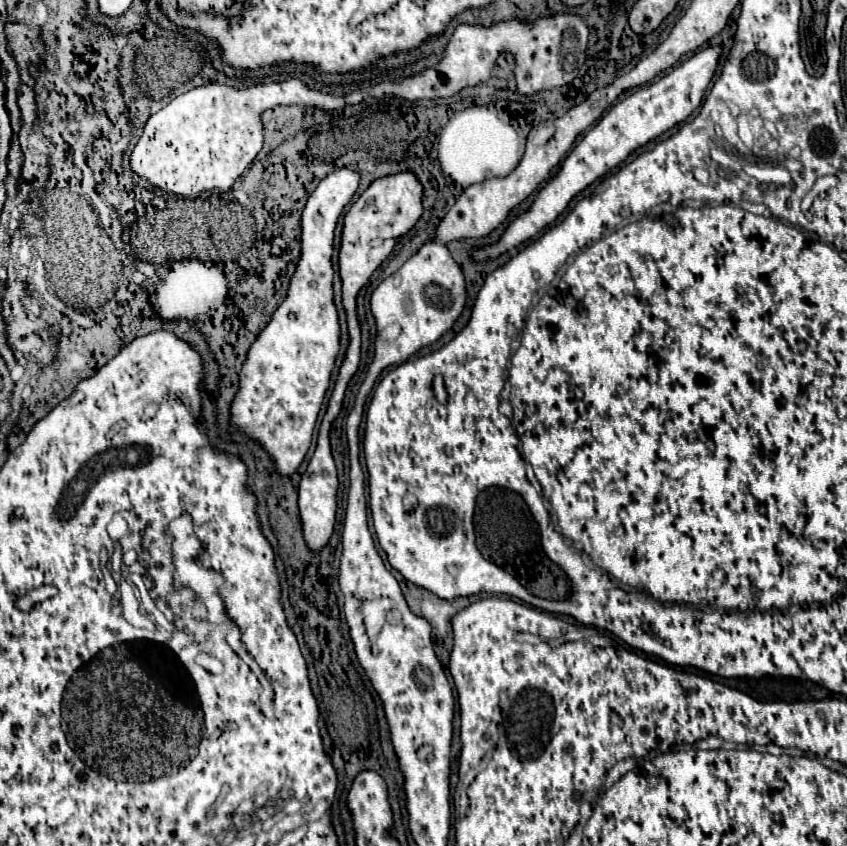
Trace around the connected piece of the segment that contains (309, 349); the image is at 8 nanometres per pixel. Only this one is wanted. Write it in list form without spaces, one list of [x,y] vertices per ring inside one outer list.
[[[341,168],[325,176],[315,192],[309,196],[307,206],[301,216],[303,234],[301,234],[301,260],[297,264],[295,276],[291,278],[289,292],[283,300],[283,304],[273,312],[271,322],[265,326],[265,330],[257,336],[255,344],[251,346],[247,360],[243,364],[241,376],[239,376],[239,392],[231,406],[233,416],[233,428],[243,430],[251,434],[255,440],[263,442],[269,450],[271,458],[277,464],[277,472],[291,476],[299,464],[303,462],[317,416],[321,412],[325,394],[329,390],[331,374],[335,368],[335,360],[339,354],[339,340],[341,340],[341,326],[339,326],[339,314],[333,298],[333,240],[335,240],[335,226],[339,216],[343,214],[345,206],[351,202],[353,194],[359,188],[359,172],[351,168]]]

